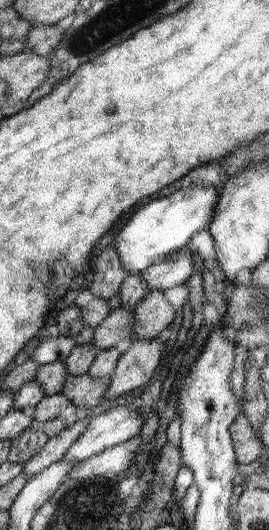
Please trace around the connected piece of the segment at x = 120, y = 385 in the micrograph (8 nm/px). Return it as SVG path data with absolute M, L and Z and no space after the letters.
M159 337L133 340L128 350L120 355L114 372L108 378L109 385L102 403L117 400L121 394L146 384L160 365L165 346L166 342Z

